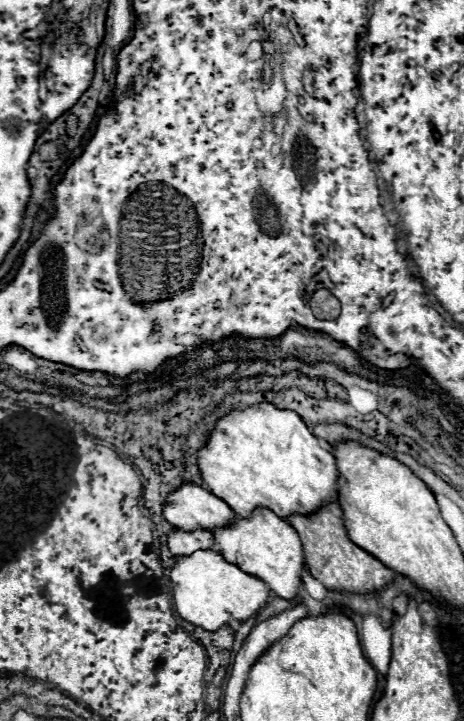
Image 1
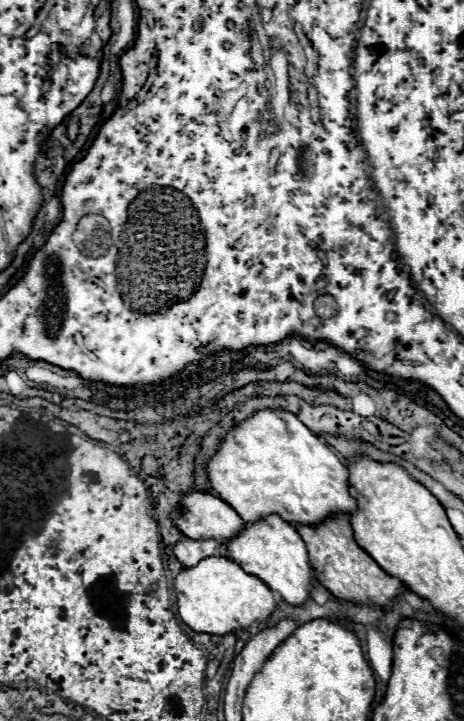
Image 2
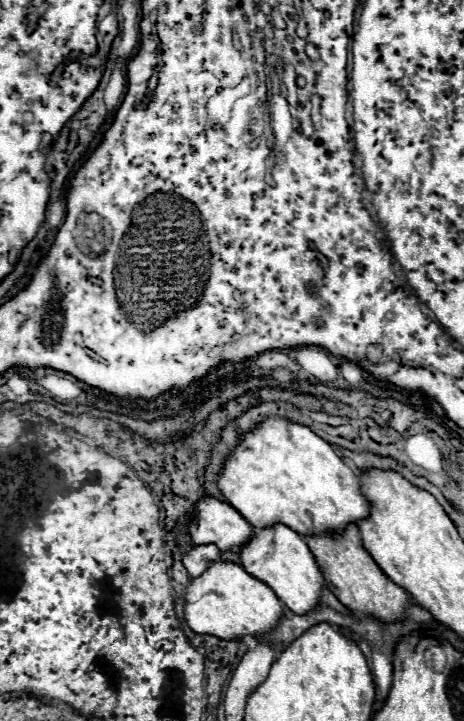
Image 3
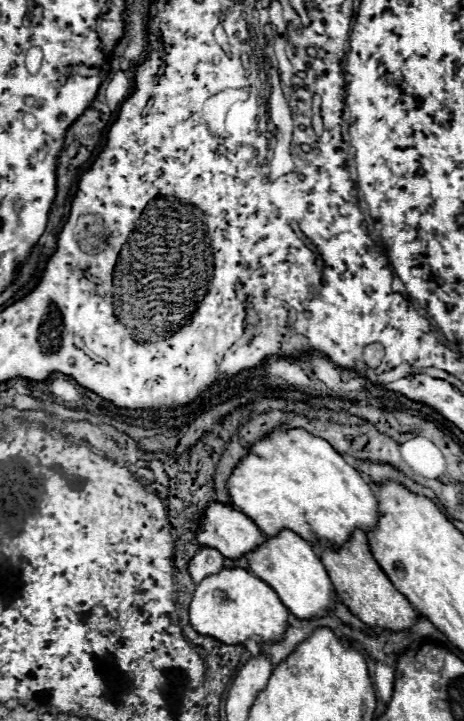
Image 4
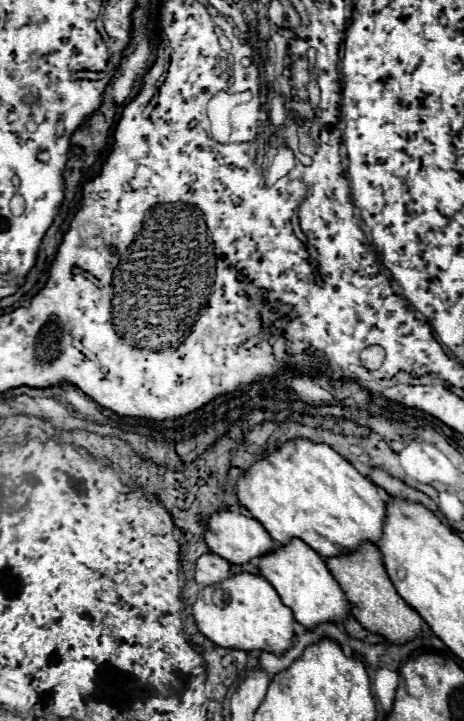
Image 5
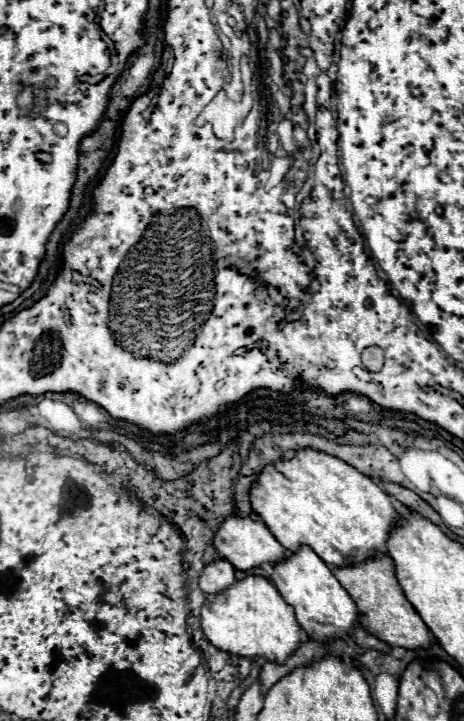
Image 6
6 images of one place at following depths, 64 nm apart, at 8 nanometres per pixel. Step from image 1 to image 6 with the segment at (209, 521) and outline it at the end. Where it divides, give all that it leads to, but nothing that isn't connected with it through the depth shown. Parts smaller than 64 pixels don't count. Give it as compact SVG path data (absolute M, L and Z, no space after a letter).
M230 516L220 524L220 528L216 530L216 536L214 536L214 546L222 554L222 558L226 558L238 570L262 568L264 564L274 566L274 564L282 562L288 552L264 524L250 520L250 518L240 518L240 516Z

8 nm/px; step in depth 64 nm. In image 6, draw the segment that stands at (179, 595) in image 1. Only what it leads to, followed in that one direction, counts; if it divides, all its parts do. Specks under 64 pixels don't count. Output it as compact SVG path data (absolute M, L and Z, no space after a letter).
M248 576L246 580L234 582L228 590L218 596L208 596L202 606L202 630L206 638L244 658L262 656L274 664L284 664L302 644L300 626L294 618L294 608L280 596L274 584L262 576Z

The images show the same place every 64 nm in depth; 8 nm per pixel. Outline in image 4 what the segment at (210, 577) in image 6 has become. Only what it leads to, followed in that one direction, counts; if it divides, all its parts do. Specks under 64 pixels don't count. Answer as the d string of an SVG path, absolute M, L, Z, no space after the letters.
M204 548L190 560L190 576L196 584L200 584L200 580L208 576L214 576L222 568L224 568L224 556L214 548Z

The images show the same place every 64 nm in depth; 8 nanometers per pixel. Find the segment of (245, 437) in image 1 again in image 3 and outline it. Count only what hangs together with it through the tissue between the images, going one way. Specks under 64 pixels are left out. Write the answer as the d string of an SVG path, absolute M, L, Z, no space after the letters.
M266 418L254 432L246 434L238 442L220 470L218 488L226 502L234 506L254 528L286 524L300 536L320 536L328 532L344 532L348 524L358 524L370 516L370 500L360 488L360 478L344 464L332 444L316 436L310 428L282 418Z

